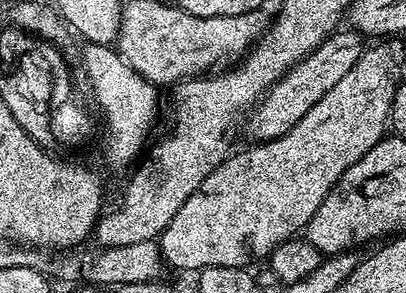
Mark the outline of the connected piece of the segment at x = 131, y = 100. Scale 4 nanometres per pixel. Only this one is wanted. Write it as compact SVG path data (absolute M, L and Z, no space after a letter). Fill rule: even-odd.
M85 44L83 48L84 69L88 72L92 93L104 112L105 123L108 124L108 157L112 161L135 162L145 152L152 124L156 121L157 86L138 75L138 71L127 65L115 48L90 44Z

